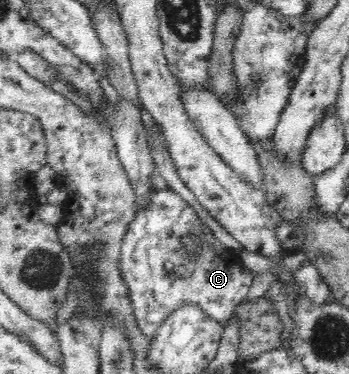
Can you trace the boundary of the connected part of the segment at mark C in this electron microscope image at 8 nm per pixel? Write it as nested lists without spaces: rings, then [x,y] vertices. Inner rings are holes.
[[[169,186],[162,191],[154,191],[147,204],[142,204],[137,197],[135,205],[135,218],[129,223],[123,237],[119,268],[123,280],[129,287],[131,306],[134,308],[134,317],[140,331],[151,339],[164,320],[175,309],[184,305],[197,305],[212,319],[222,323],[232,318],[236,307],[245,299],[253,279],[251,273],[240,267],[240,261],[236,261],[234,251],[228,251],[213,231],[197,216],[192,206]],[[188,234],[194,234],[198,238],[198,244],[203,248],[196,258],[181,243],[181,239]]]

